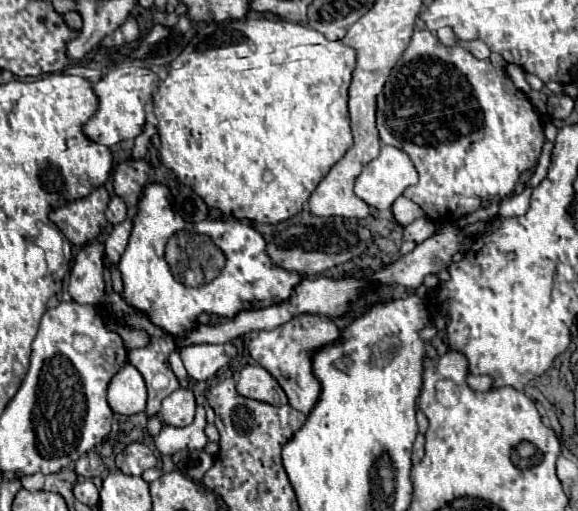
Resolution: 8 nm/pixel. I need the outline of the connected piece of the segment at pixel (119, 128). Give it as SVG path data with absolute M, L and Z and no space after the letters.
M132 65L132 67L110 69L98 83L94 83L94 93L100 99L100 107L84 125L86 137L98 143L104 143L108 147L120 141L132 141L134 137L138 137L146 123L144 105L152 99L152 91L158 87L158 83L160 83L158 75L146 67Z

